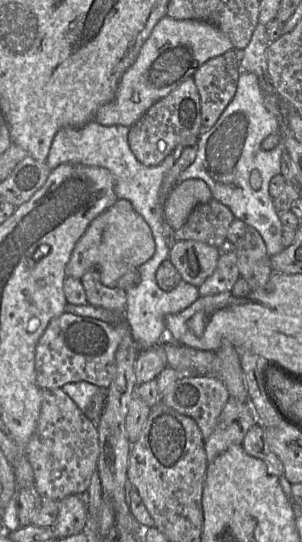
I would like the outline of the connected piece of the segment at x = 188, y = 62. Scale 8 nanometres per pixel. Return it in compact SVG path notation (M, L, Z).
M162 17L134 63L122 75L113 99L97 110L94 120L105 126L131 127L152 105L192 77L202 64L232 49L234 47L228 36L210 23Z

